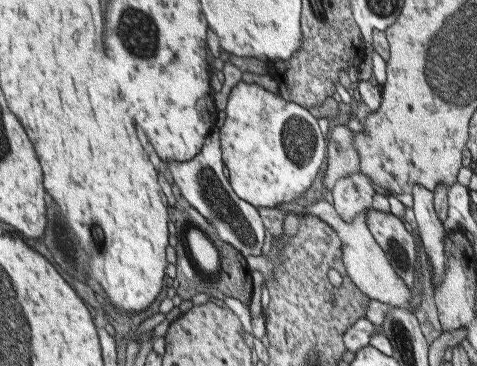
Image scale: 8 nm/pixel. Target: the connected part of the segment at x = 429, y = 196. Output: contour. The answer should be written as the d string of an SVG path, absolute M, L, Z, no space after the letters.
M413 185L411 195L418 236L428 257L428 263L430 263L430 281L432 285L438 285L444 276L443 242L446 231L433 209L433 192L422 185Z

